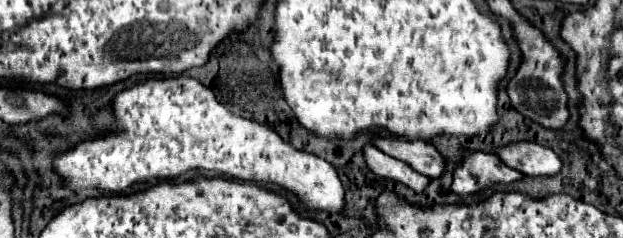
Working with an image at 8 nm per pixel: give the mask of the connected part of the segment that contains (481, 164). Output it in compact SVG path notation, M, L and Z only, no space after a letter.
M464 151L460 165L454 169L454 193L466 195L488 187L490 183L510 183L522 175L506 167L494 153Z

